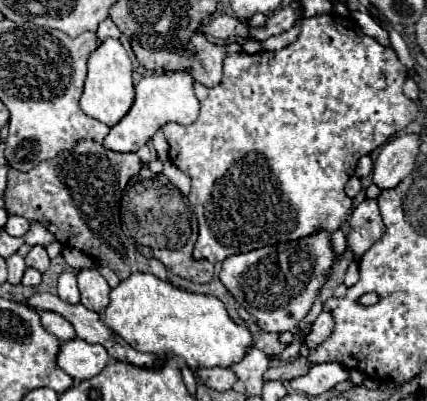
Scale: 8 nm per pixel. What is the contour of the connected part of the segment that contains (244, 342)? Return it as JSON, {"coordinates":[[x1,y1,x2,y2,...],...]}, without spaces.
{"coordinates":[[145,272,131,274,111,290,101,320,135,350,159,356,181,356,191,370,199,366,231,366,239,362,251,346,251,332,229,318,221,300,181,290]]}

